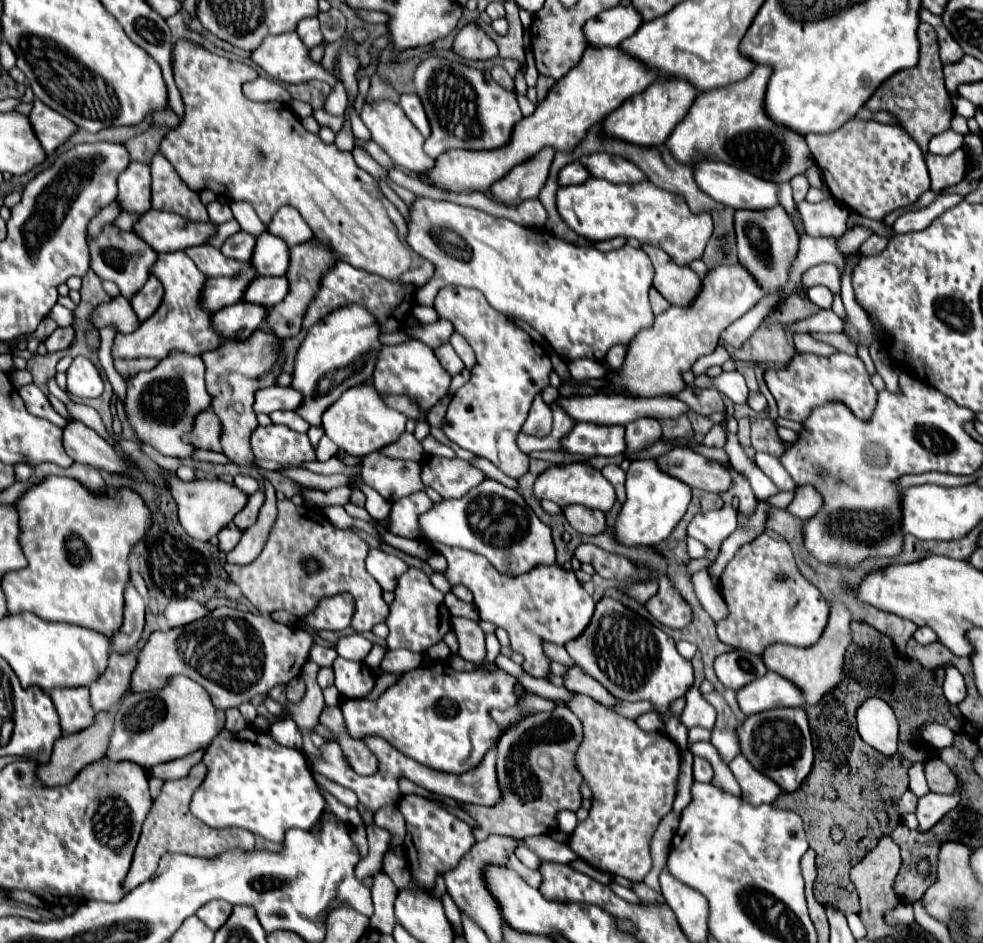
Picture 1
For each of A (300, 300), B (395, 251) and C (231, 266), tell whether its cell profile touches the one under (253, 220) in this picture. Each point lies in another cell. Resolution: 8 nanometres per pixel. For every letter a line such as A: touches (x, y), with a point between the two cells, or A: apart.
A: apart
B: touches (252, 207)
C: apart

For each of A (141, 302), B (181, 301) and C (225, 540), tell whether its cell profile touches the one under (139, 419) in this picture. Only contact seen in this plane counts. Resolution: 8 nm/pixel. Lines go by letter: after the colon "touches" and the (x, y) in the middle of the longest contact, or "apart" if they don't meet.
A: apart
B: touches (182, 351)
C: apart

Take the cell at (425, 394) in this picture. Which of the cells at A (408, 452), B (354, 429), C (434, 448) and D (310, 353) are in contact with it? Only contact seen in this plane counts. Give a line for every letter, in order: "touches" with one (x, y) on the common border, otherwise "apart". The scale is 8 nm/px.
A: apart
B: touches (375, 388)
C: apart
D: touches (376, 362)

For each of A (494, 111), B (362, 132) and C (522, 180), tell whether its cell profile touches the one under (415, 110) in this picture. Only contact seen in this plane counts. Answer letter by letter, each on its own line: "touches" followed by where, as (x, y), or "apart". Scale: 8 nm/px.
A: touches (425, 114)
B: apart
C: apart

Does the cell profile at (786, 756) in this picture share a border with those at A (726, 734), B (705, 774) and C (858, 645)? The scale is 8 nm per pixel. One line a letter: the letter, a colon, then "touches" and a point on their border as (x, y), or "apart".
A: touches (738, 740)
B: apart
C: touches (813, 752)

